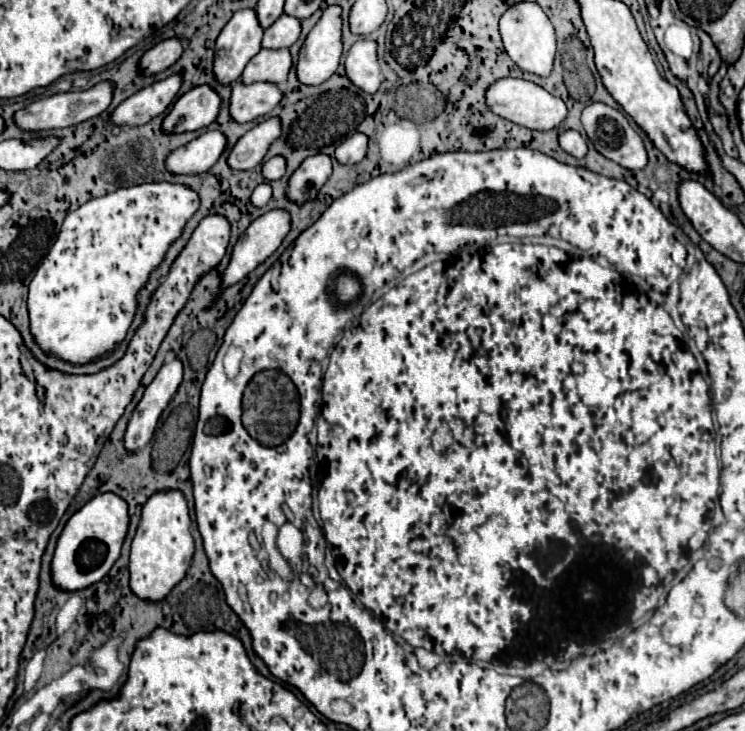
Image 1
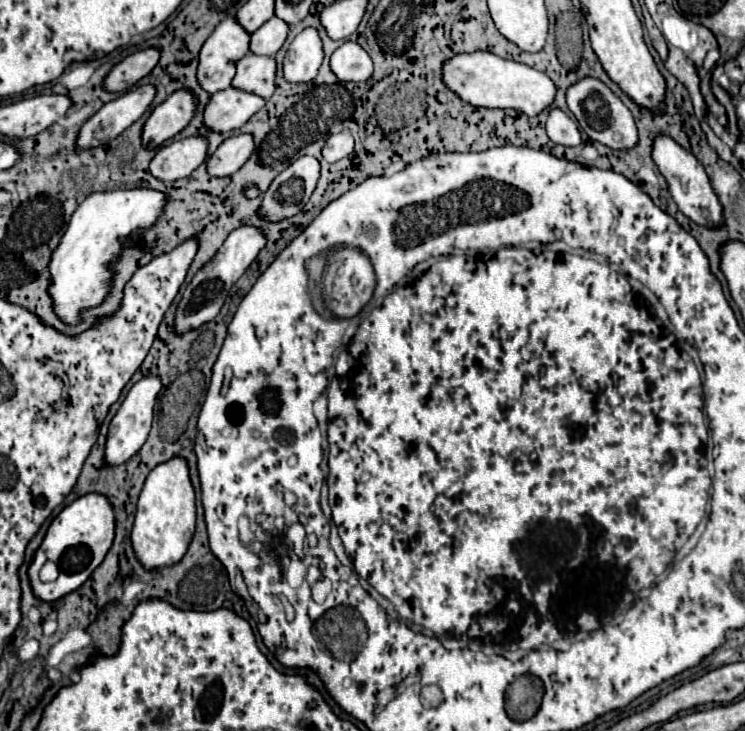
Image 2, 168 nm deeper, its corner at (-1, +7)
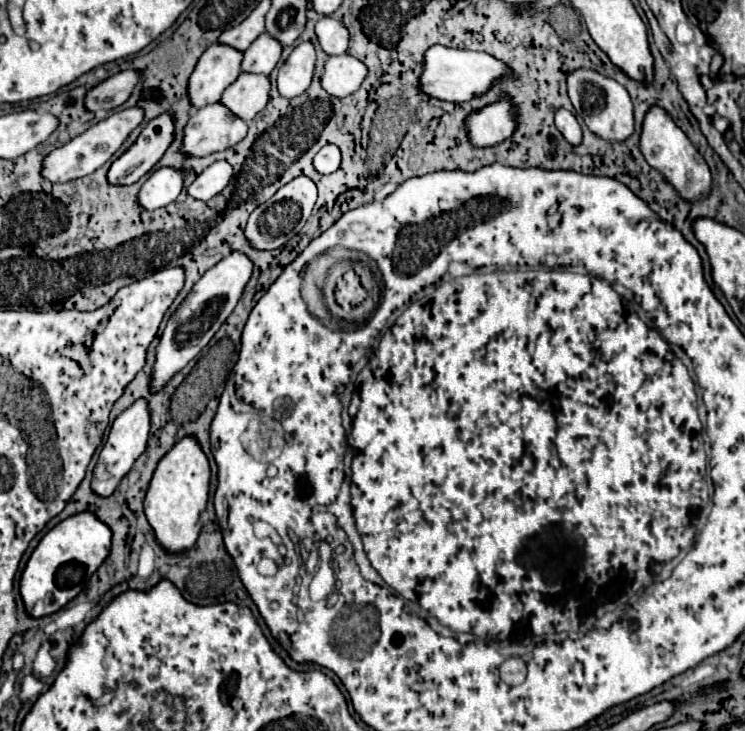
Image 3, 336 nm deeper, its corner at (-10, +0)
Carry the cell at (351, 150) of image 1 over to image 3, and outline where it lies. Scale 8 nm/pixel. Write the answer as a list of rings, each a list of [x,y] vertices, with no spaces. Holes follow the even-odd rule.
[[[327,144],[323,146],[315,158],[313,158],[313,166],[321,172],[321,174],[331,174],[341,166],[341,150],[335,144]]]

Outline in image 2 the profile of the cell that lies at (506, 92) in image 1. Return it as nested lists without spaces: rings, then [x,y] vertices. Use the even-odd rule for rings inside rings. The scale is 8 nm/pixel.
[[[490,51],[458,53],[442,63],[442,81],[454,91],[462,101],[488,107],[488,109],[516,109],[526,115],[538,115],[542,109],[550,107],[556,95],[556,87],[544,73],[510,59],[502,59]]]

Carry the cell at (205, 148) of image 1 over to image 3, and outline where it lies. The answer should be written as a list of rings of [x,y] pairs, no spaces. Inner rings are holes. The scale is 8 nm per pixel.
[[[177,168],[155,170],[139,192],[139,204],[145,210],[155,210],[155,208],[167,206],[181,194],[185,176],[187,176],[187,172],[177,170]]]

